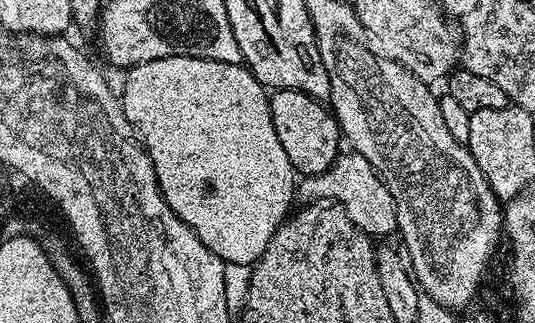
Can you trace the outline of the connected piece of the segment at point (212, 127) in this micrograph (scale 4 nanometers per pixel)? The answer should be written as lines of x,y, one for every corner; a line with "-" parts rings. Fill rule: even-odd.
170,55
149,63
138,63
127,72
127,75
128,80
124,83
124,95
122,94
124,113
134,128
135,134
142,140
143,148
152,159
156,170
156,180
160,183
160,191
170,205
170,209
204,242
209,250
223,259
225,264
255,264
260,254
266,249
266,245
274,237
274,233
280,228
281,223
289,218
288,206
292,203
292,195
294,199
292,163
286,157
286,149
282,149
282,141
278,141
278,133
274,133
265,88
252,76
247,66
219,63
213,59
192,59
188,55

